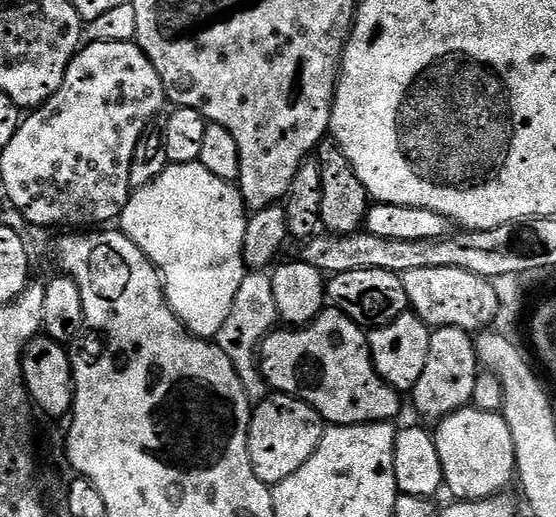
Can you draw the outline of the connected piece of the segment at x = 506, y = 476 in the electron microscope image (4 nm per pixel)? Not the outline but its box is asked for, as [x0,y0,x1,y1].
[432,407,516,501]

